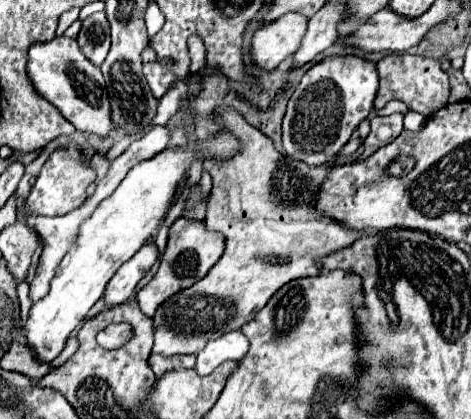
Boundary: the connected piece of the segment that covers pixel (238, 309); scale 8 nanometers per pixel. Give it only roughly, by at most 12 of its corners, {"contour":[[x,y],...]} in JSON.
{"contour":[[245,144],[213,178],[223,256],[157,308],[153,352],[201,352],[377,230],[317,210],[333,160]]}

